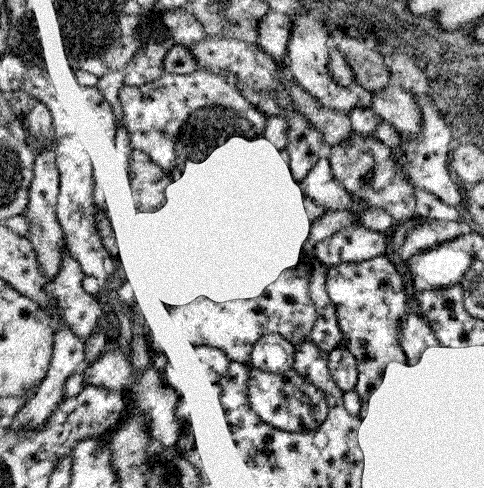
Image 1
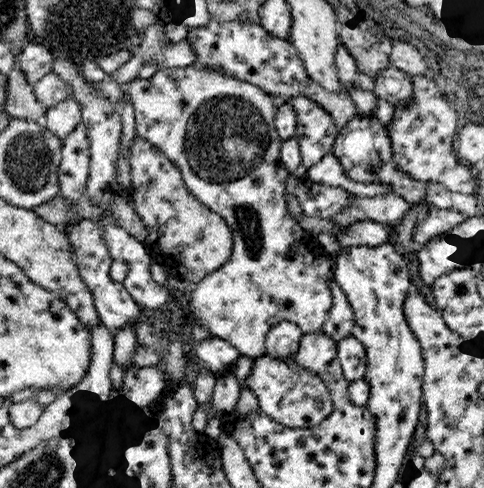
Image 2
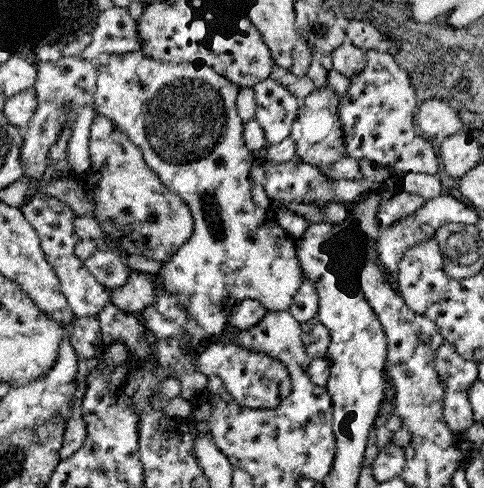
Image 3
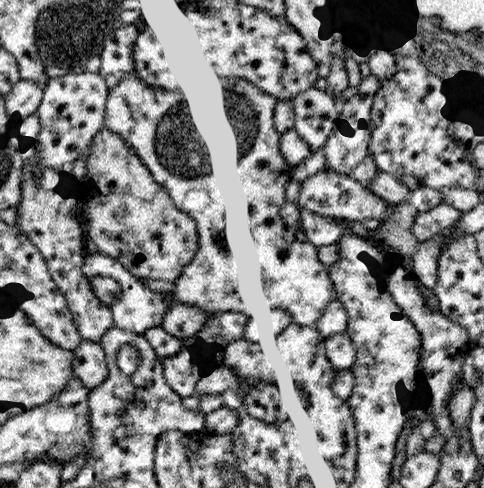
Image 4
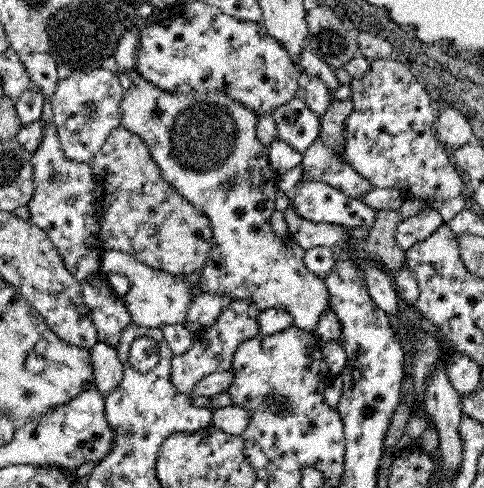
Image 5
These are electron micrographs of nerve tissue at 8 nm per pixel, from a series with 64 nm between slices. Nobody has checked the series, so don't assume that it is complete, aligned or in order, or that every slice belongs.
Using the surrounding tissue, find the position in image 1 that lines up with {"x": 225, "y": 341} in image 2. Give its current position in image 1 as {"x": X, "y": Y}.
{"x": 213, "y": 350}

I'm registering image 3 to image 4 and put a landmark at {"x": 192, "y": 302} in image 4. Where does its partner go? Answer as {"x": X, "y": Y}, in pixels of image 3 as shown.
{"x": 191, "y": 282}

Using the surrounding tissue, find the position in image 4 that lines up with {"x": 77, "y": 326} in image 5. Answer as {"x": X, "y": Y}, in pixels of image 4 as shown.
{"x": 64, "y": 331}

